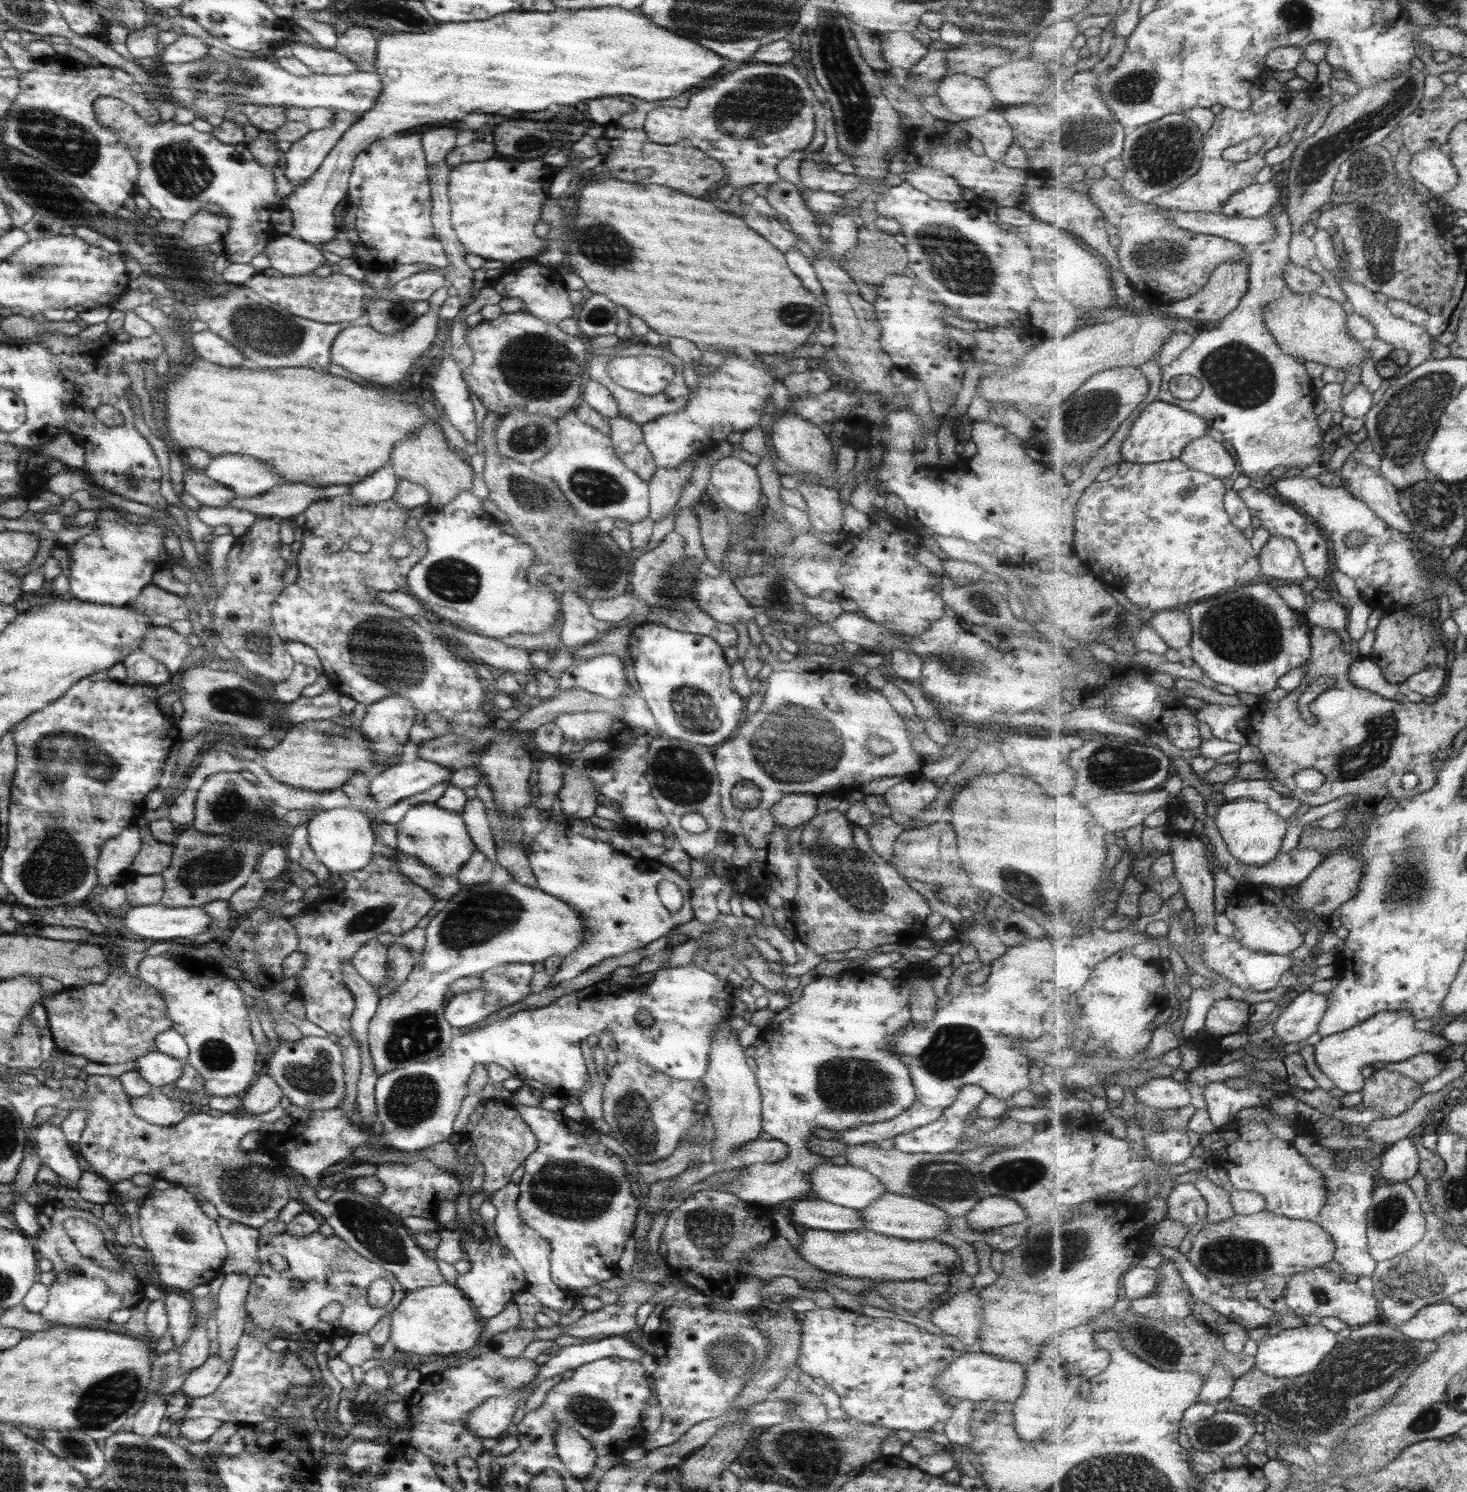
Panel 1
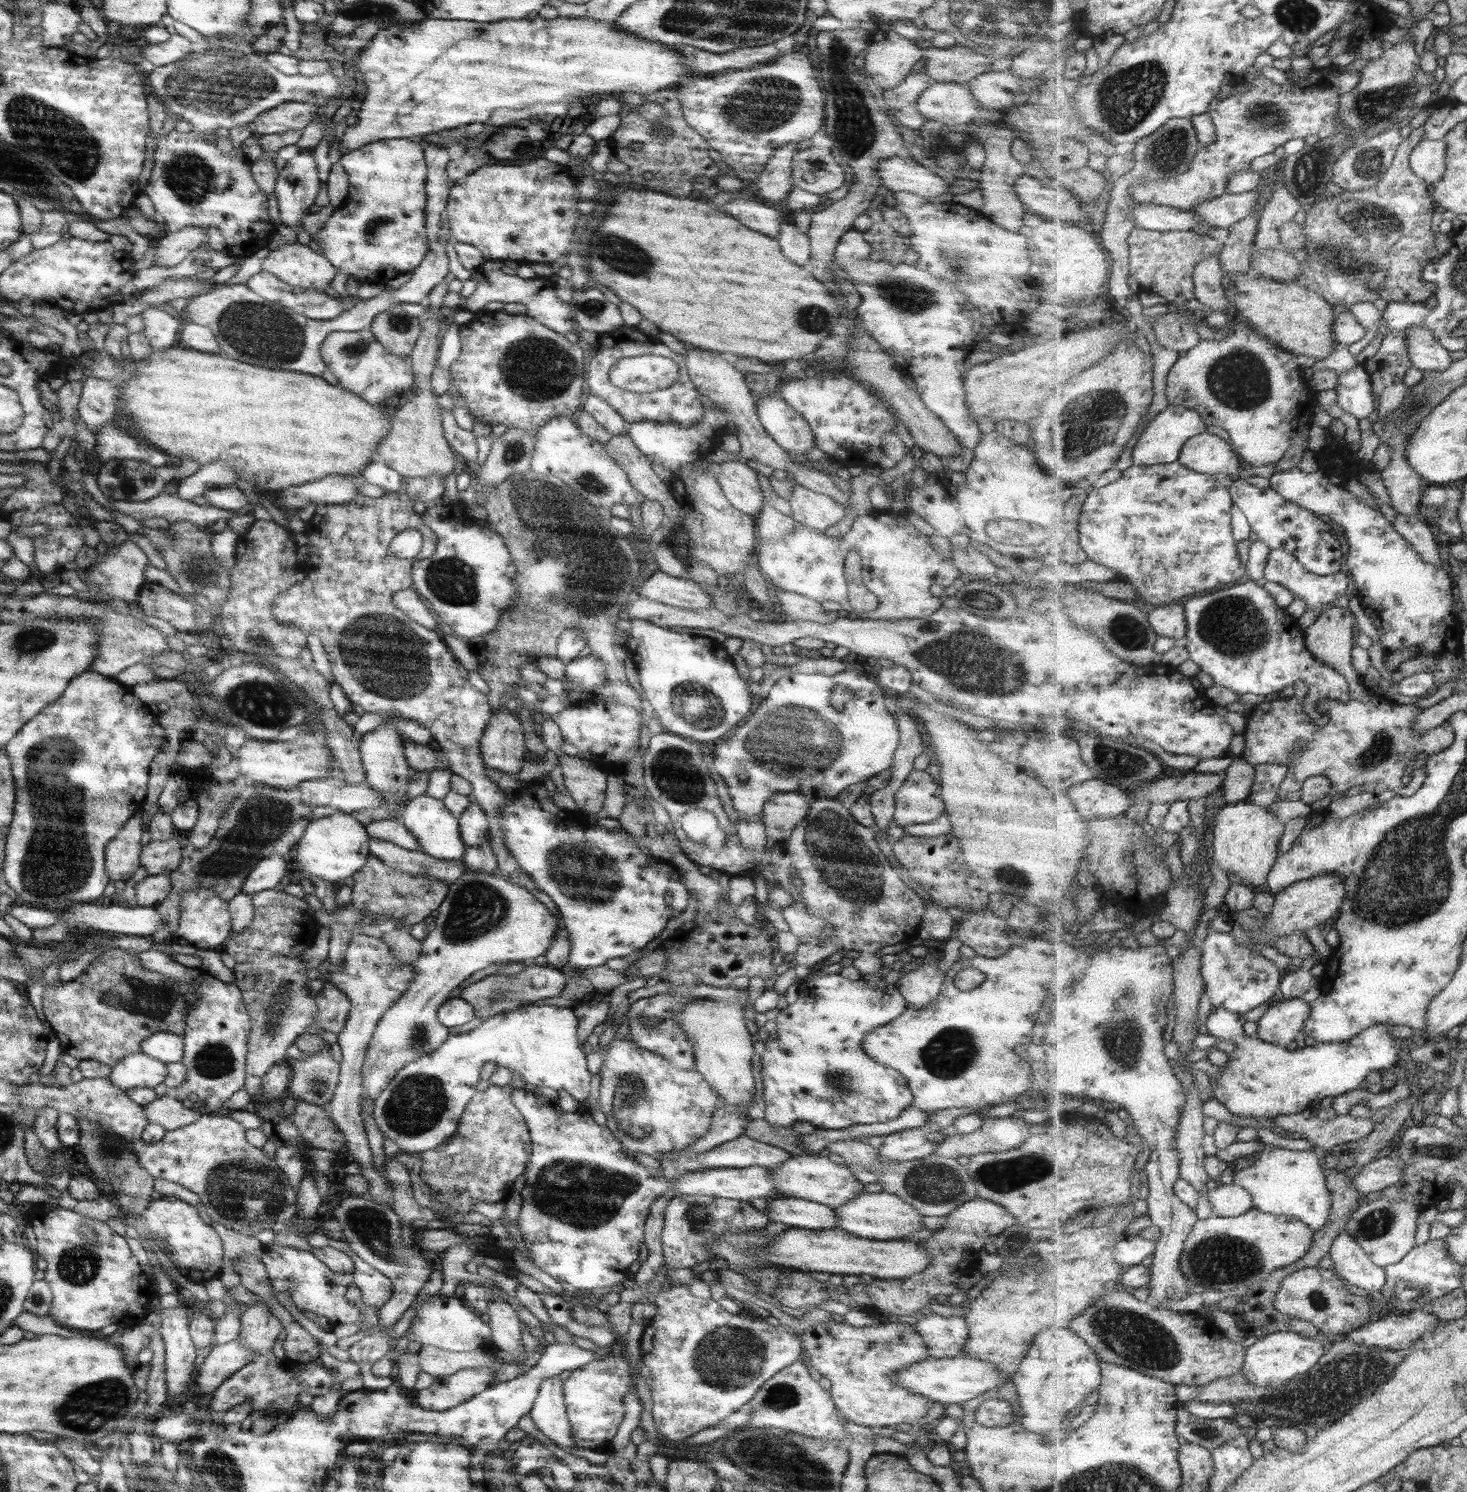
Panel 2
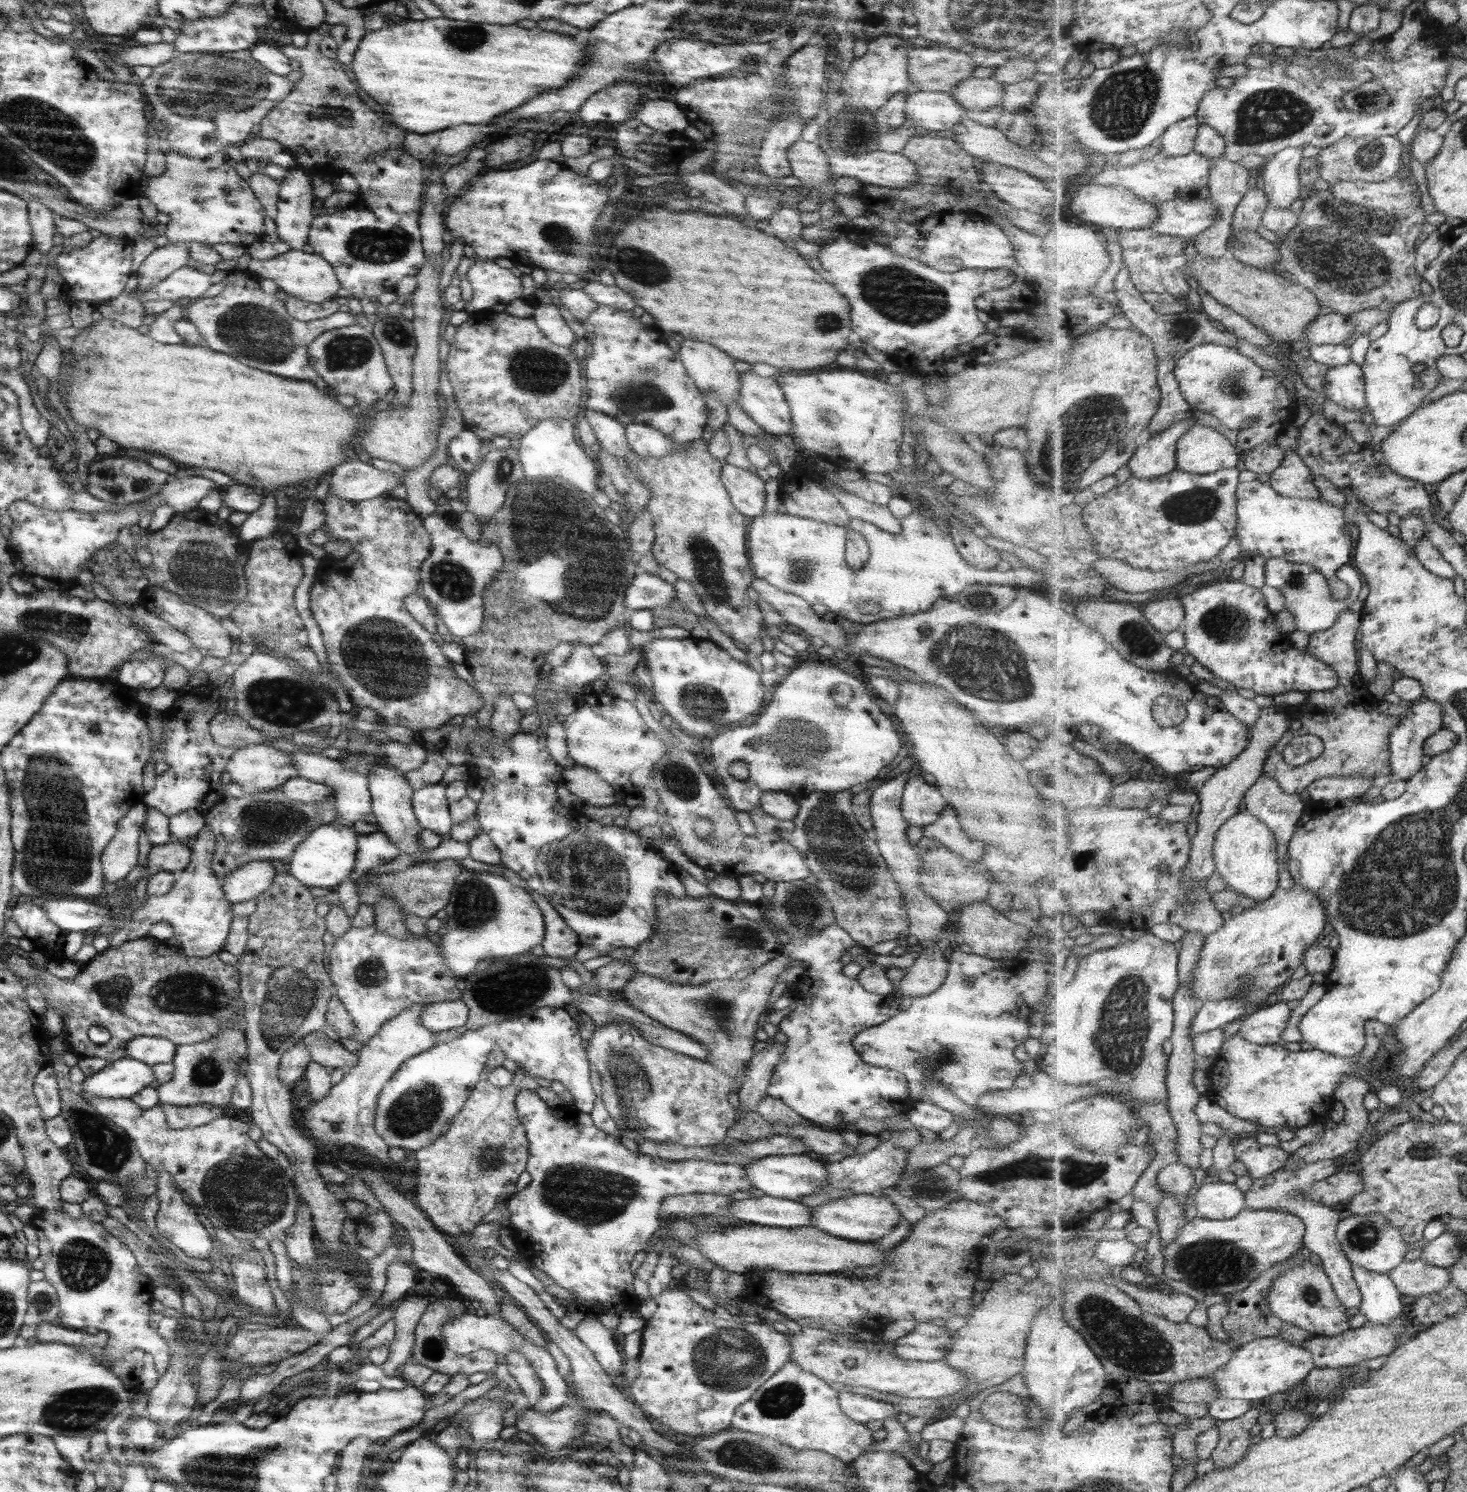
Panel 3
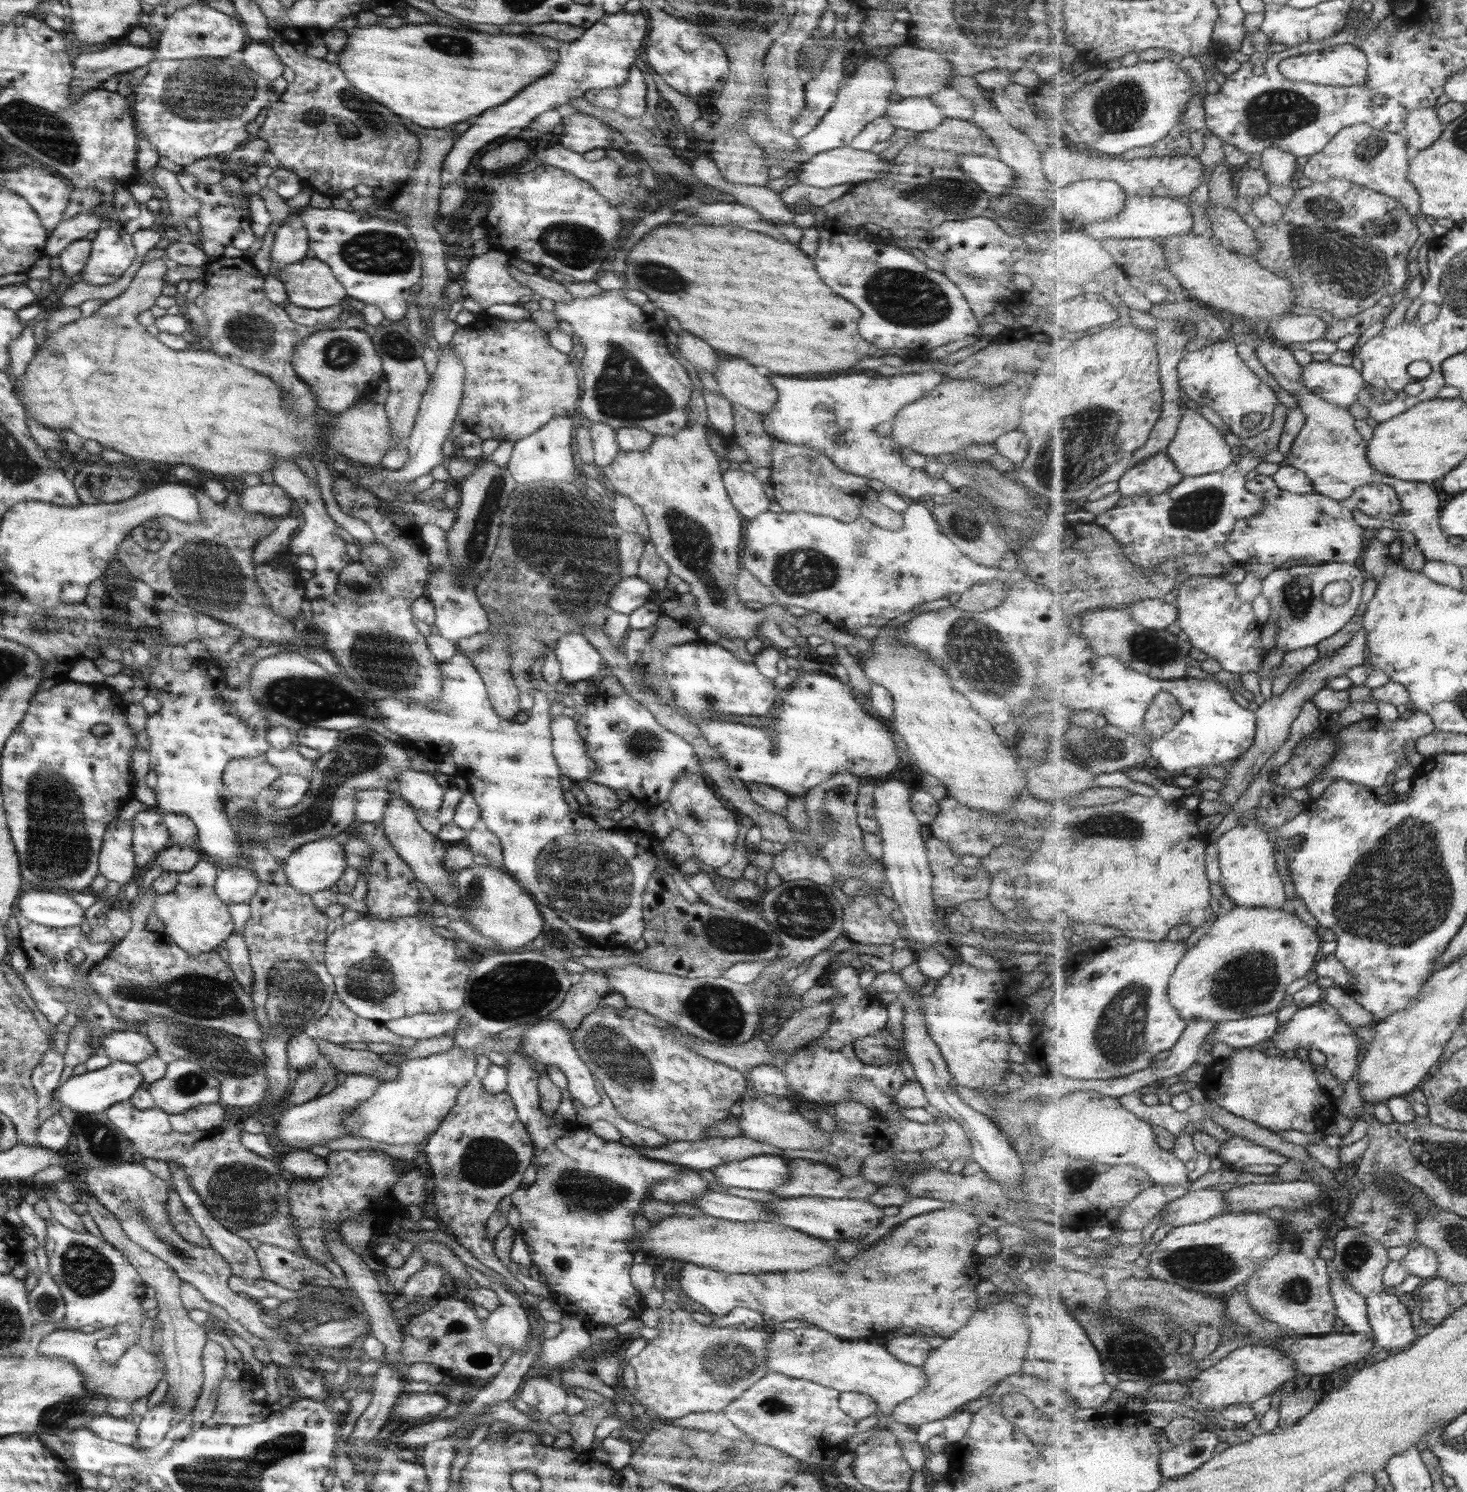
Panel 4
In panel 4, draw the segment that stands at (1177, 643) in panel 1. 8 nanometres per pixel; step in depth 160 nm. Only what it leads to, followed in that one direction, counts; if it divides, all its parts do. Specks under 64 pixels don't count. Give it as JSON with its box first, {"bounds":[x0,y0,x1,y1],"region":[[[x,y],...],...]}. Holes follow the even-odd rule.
{"bounds":[1127,596,1180,630],"region":[[[1152,596],[1142,598],[1127,606],[1127,610],[1141,626],[1163,630],[1178,622],[1180,610],[1177,605],[1168,604]]]}

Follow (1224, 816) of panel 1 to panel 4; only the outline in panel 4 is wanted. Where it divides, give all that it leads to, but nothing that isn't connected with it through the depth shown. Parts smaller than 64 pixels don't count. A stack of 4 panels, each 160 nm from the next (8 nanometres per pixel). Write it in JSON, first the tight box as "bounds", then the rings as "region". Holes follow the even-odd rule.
{"bounds":[1216,825,1289,908],"region":[[[1235,825],[1216,841],[1219,847],[1220,867],[1223,880],[1220,885],[1224,894],[1233,899],[1236,905],[1260,908],[1277,908],[1287,904],[1289,895],[1284,878],[1277,866],[1276,848],[1268,832],[1259,825]]]}

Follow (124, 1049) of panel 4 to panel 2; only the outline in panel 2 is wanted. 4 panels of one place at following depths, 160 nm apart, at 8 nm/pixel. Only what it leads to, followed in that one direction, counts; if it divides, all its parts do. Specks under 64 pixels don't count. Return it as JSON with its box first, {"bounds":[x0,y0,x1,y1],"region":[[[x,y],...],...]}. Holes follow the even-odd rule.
{"bounds":[140,1033,182,1064],"region":[[[171,1033],[150,1034],[141,1042],[140,1052],[166,1064],[179,1062],[182,1057],[182,1037]]]}

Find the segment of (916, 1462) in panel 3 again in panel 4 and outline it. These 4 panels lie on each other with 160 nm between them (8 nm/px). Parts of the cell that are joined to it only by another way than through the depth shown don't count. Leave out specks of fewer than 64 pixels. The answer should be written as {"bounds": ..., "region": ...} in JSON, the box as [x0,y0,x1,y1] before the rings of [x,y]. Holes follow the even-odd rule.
{"bounds":[766,1327,926,1418],"region":[[[797,1327],[793,1330],[782,1329],[770,1334],[766,1356],[766,1369],[768,1372],[778,1372],[785,1376],[798,1379],[807,1379],[809,1382],[829,1387],[838,1393],[853,1392],[873,1399],[883,1416],[889,1418],[890,1412],[899,1404],[914,1394],[921,1393],[926,1385],[925,1373],[922,1368],[911,1366],[909,1363],[897,1360],[885,1345],[871,1343],[860,1339],[844,1339],[833,1336],[824,1330],[815,1327]]]}

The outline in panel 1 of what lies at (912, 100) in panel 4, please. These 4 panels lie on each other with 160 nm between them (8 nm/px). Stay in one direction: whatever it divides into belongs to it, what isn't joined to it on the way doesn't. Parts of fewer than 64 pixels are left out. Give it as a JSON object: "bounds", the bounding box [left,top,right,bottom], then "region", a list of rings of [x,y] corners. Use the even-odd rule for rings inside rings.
{"bounds":[935,74,994,118],"region":[[[947,74],[936,83],[935,96],[953,114],[973,118],[994,108],[993,98],[985,81],[966,74]]]}

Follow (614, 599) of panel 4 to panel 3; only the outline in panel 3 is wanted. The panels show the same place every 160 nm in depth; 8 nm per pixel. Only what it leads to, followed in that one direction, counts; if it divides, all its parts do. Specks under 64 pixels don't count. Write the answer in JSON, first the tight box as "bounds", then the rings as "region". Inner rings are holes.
{"bounds":[624,573,675,610],"region":[[[640,573],[634,575],[626,588],[624,605],[631,610],[647,610],[655,606],[665,606],[675,597],[671,583],[663,581],[659,575]]]}

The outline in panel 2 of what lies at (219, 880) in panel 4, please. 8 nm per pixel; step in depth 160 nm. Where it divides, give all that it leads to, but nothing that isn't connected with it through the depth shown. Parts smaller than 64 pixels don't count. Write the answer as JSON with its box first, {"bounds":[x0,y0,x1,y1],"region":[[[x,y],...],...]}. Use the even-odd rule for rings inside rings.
{"bounds":[240,854,287,895],"region":[[[270,854],[262,857],[248,871],[240,892],[252,895],[257,891],[275,888],[279,885],[281,877],[287,873],[285,863],[285,859],[280,854]]]}

